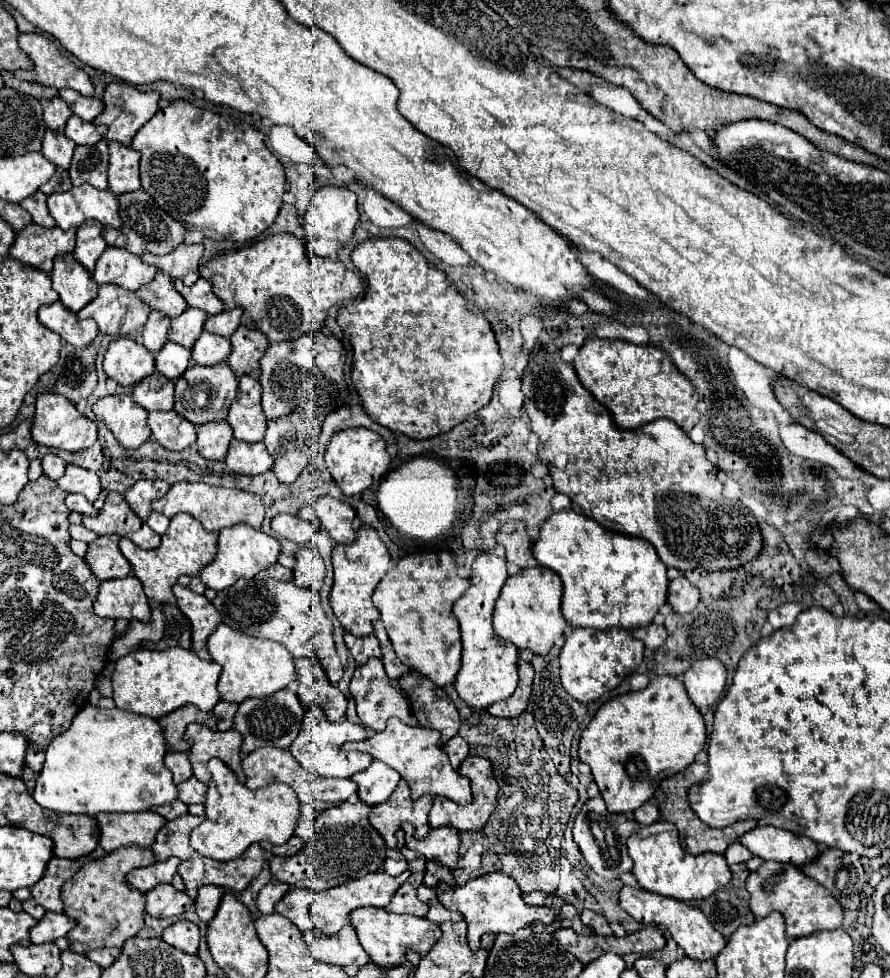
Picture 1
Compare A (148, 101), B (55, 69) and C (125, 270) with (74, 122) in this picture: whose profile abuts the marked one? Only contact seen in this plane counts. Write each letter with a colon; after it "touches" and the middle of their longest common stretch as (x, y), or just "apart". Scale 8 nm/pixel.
A: touches (103, 125)
B: apart
C: apart

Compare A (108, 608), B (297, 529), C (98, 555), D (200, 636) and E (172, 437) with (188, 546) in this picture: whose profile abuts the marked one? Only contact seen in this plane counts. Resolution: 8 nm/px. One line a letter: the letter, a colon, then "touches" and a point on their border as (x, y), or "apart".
A: touches (142, 587)
B: apart
C: touches (124, 556)
D: touches (174, 593)
E: apart

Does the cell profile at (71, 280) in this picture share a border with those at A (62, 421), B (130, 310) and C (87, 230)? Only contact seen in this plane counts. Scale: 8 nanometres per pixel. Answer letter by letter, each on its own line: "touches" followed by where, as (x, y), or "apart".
A: apart
B: touches (90, 301)
C: touches (80, 263)

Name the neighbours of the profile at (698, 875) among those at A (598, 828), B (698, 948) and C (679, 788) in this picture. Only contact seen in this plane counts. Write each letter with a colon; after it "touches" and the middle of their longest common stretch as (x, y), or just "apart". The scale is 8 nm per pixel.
A: touches (626, 848)
B: touches (663, 895)
C: touches (681, 844)

